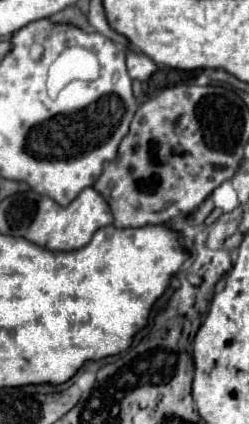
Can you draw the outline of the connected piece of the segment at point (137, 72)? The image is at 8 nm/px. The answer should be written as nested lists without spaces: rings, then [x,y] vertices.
[[[127,53],[127,71],[131,75],[131,79],[139,79],[139,81],[147,81],[155,71],[157,65],[143,53]]]

